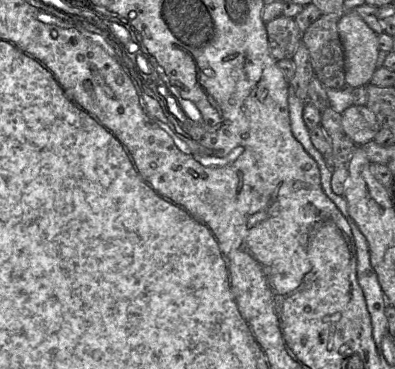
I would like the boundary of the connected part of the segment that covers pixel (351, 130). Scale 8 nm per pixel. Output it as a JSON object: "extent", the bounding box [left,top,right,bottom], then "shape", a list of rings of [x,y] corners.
{"extent":[342,105,379,146],"shape":[[[352,105],[342,113],[342,125],[349,138],[361,146],[374,140],[379,131],[375,114],[366,105]]]}

